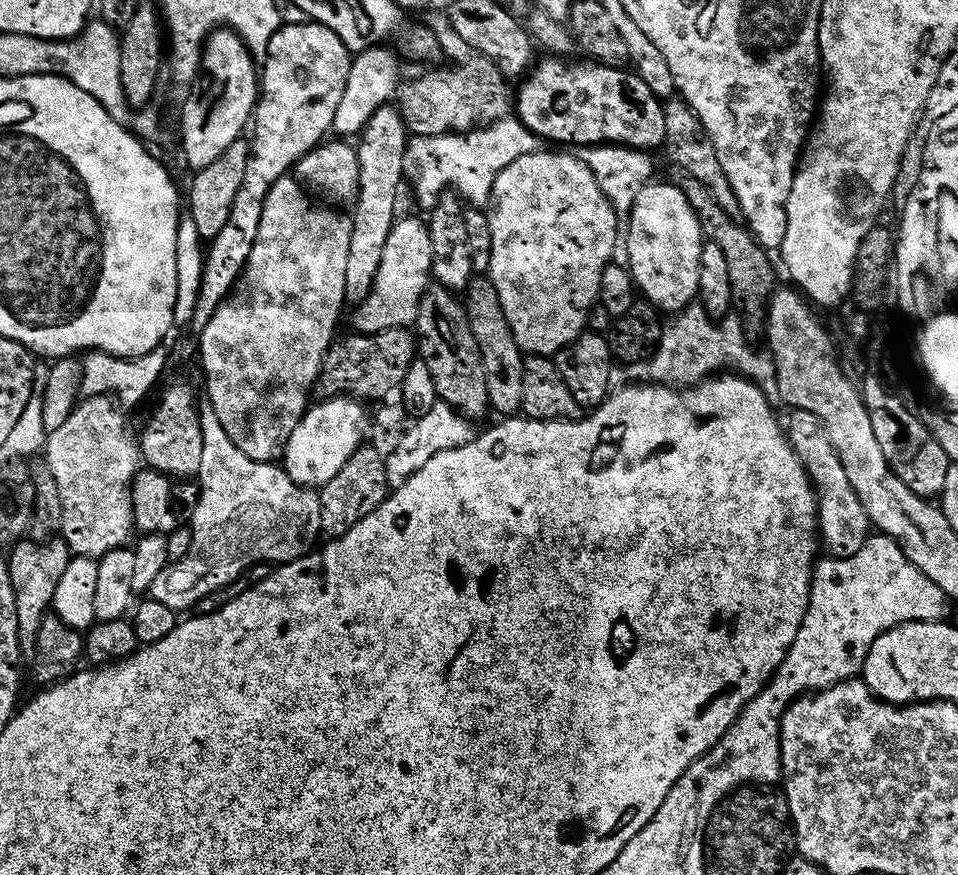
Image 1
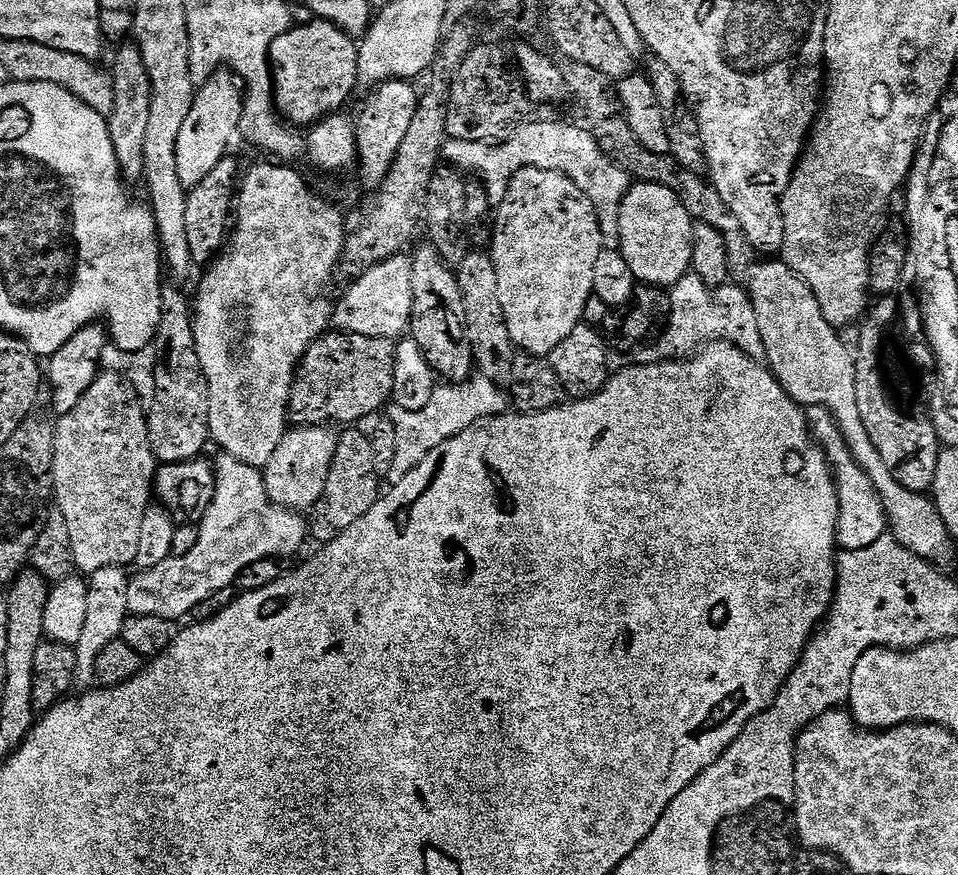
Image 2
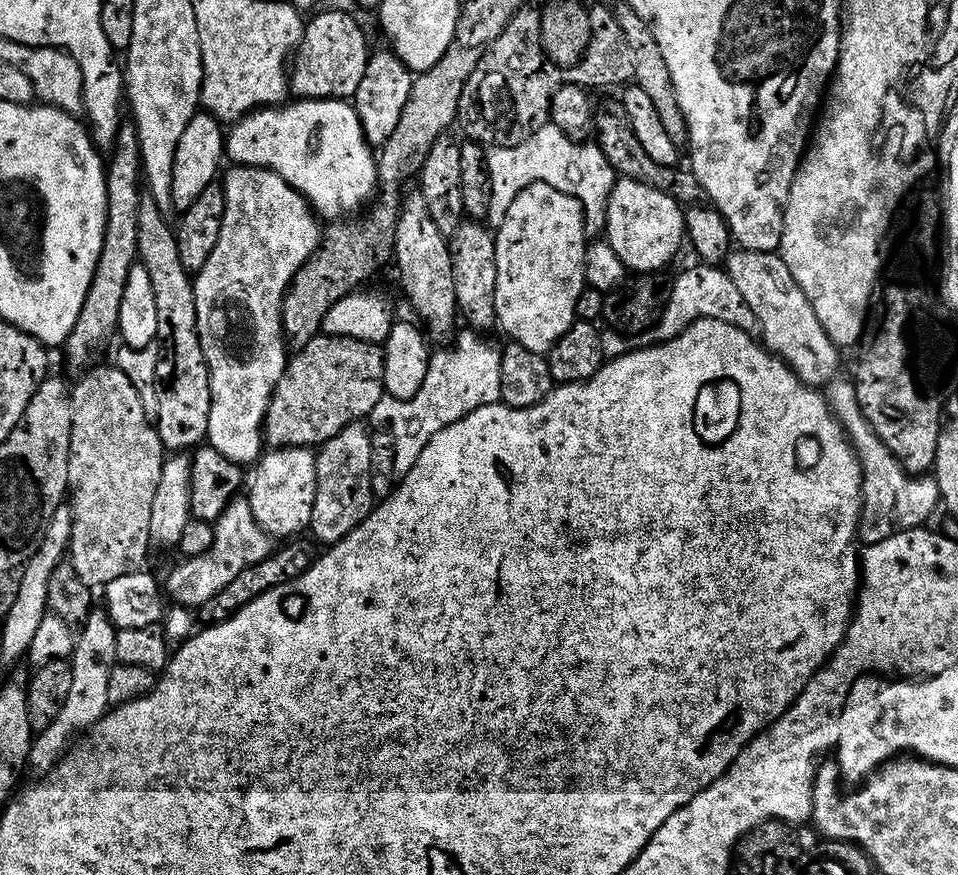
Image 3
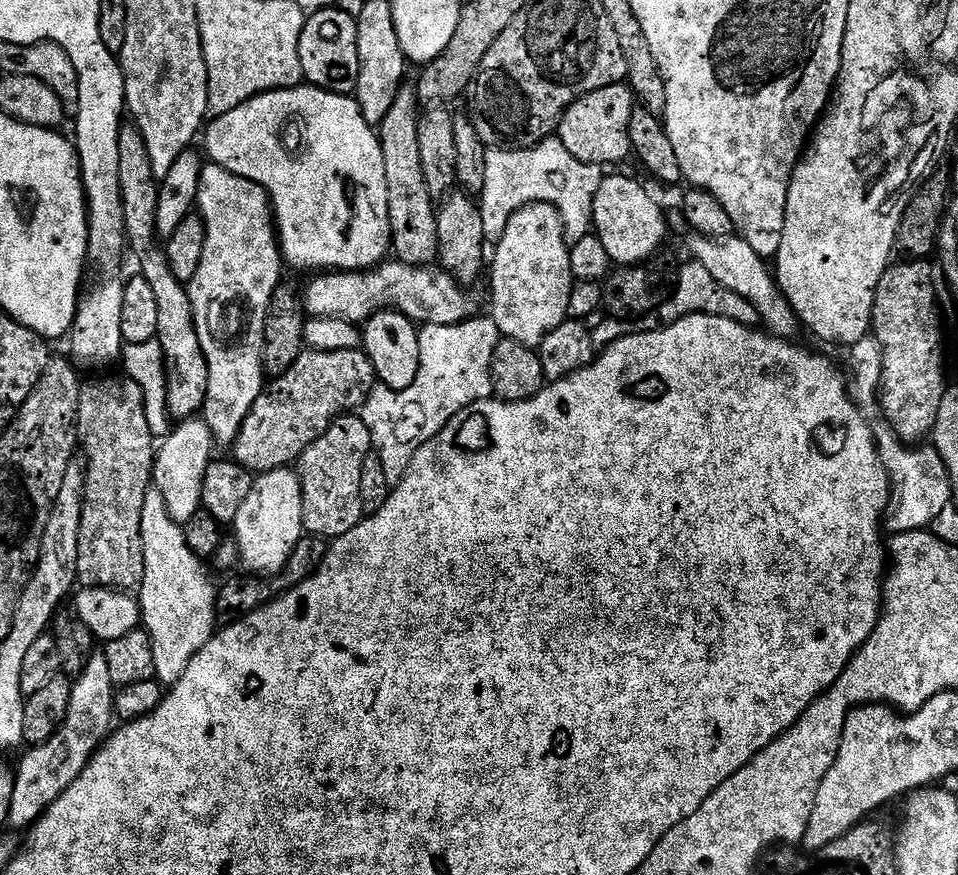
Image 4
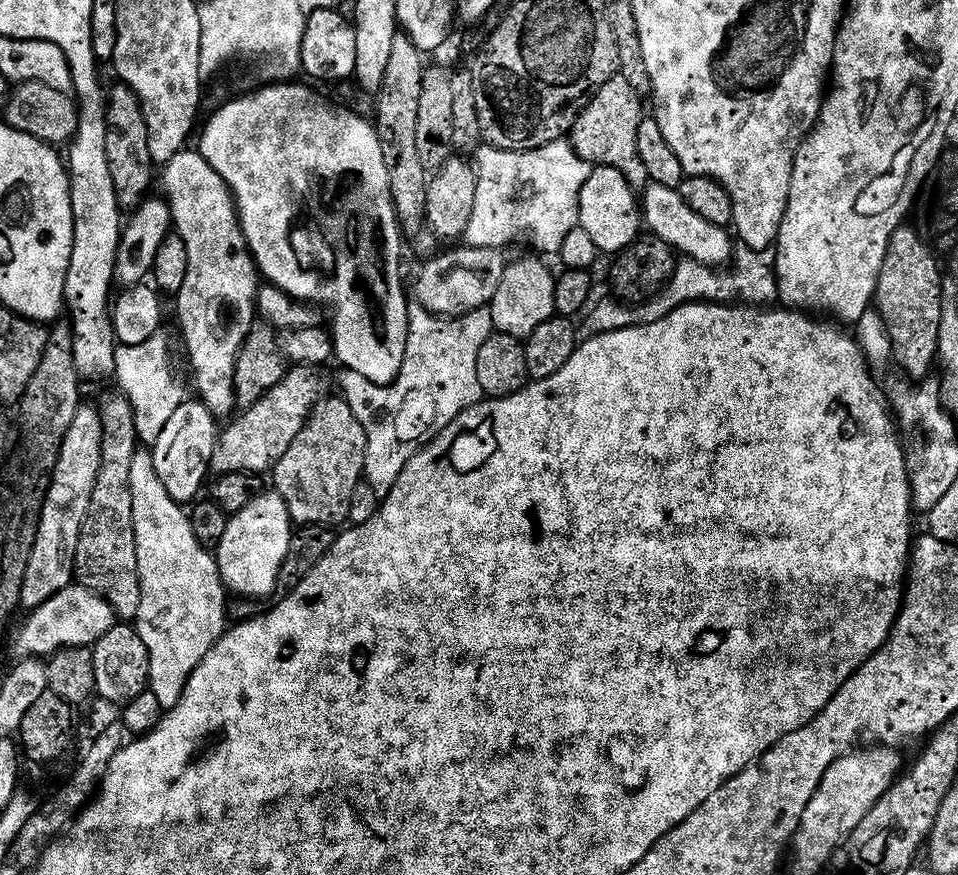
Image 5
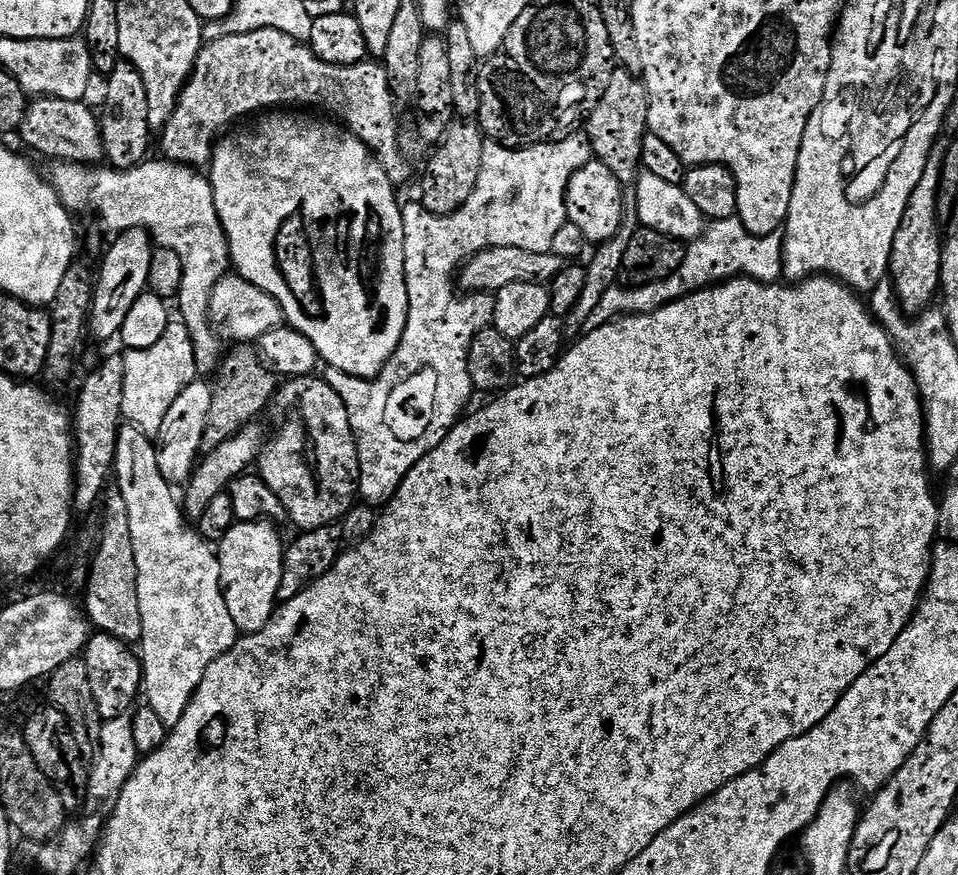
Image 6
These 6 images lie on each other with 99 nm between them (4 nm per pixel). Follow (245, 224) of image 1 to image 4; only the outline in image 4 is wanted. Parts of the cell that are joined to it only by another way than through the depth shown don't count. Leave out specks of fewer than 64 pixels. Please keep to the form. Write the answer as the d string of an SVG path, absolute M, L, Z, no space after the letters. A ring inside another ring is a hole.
M331 6L307 17L298 54L302 58L305 81L311 87L324 88L328 92L355 93L359 70L356 16Z

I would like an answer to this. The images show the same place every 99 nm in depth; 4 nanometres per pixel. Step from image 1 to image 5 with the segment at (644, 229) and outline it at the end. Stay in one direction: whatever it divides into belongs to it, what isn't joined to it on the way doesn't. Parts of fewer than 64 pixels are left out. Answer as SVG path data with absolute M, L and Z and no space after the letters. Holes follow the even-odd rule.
M593 167L592 173L586 176L586 186L582 186L578 227L590 234L601 254L625 252L642 235L642 204L637 189L631 188L618 170Z

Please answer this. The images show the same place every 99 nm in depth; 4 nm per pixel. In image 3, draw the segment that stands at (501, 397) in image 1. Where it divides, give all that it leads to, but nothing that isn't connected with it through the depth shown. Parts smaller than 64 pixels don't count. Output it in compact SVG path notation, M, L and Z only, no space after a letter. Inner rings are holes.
M464 222L455 234L450 237L452 250L452 265L454 266L454 290L456 291L456 306L469 329L484 330L480 328L497 327L496 323L496 283L498 282L498 270L496 269L496 238L495 235L480 222Z

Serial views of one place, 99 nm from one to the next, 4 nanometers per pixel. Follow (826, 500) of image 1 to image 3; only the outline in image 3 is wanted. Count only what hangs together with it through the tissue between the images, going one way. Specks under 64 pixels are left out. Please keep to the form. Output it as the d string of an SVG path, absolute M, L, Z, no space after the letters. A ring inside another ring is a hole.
M836 396L830 400L830 412L835 422L843 429L848 438L856 460L860 463L860 531L858 540L861 545L886 542L899 532L909 532L911 528L923 528L928 519L941 507L940 487L931 475L909 476L900 463L886 450L878 434L866 422L860 403L854 398Z

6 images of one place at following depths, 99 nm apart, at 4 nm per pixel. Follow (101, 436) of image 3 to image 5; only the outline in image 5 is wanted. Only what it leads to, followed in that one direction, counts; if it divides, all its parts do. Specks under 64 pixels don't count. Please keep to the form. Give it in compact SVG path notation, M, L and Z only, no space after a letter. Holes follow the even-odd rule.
M122 394L99 401L102 418L102 470L90 514L78 538L75 583L98 594L124 622L135 621L142 601L138 566L138 546L134 538L134 502L130 498L130 462L138 450L134 410Z

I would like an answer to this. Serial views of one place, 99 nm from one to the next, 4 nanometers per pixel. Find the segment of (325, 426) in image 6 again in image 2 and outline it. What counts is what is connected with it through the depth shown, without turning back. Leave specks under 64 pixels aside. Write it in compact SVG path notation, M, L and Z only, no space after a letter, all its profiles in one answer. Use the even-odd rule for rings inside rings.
M352 426L339 433L334 462L326 478L326 490L315 506L316 517L311 517L310 520L310 536L313 541L317 540L317 545L329 544L334 538L350 530L350 526L354 526L358 518L370 514L370 510L380 501L382 476L381 473L380 476L376 473L376 448L372 445L371 438L360 430L359 427Z

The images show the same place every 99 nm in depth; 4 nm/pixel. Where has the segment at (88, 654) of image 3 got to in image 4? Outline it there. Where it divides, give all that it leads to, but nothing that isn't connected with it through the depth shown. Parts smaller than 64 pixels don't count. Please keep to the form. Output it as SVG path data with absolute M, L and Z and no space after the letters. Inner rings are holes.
M93 654L86 662L86 666L80 672L80 675L72 680L69 706L66 707L65 718L64 721L61 722L59 730L46 742L31 745L31 747L27 749L29 752L21 758L20 765L18 763L15 765L16 781L14 782L14 795L10 797L10 812L7 822L9 829L29 829L32 824L39 820L42 813L80 777L82 770L86 770L86 766L91 762L92 756L96 753L96 749L99 748L110 735L110 729L114 724L112 707L114 706L115 697L116 693L114 691L114 685L110 680L106 658L103 654Z

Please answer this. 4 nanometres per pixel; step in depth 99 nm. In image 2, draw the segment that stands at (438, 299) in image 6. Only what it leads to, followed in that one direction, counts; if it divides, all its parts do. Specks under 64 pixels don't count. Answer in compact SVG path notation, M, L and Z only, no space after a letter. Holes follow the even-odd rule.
M540 120L537 124L525 123L503 142L470 142L449 139L444 146L443 159L451 167L465 174L475 174L483 180L484 188L493 206L498 206L506 198L506 190L516 172L524 168L554 170L569 176L590 198L600 223L607 247L619 248L620 227L618 218L622 214L622 198L626 198L630 187L628 173L610 159L600 149L596 139L581 128L579 123L563 124L560 120ZM479 374L458 384L437 383L426 408L417 412L407 412L393 407L391 411L392 420L396 423L396 453L392 456L392 469L389 470L388 476L386 472L387 483L394 485L402 482L402 478L406 478L406 474L410 474L410 470L414 470L414 466L418 466L422 458L430 454L430 450L442 446L442 442L464 433L466 429L505 415L509 408L510 400L507 393L499 385Z

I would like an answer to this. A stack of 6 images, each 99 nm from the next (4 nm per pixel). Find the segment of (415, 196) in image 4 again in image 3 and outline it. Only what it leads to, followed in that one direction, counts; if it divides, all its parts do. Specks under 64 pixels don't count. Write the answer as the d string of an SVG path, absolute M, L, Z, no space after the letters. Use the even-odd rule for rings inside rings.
M413 198L405 208L403 205L396 217L394 268L400 271L400 284L416 311L415 319L423 325L427 335L433 341L444 340L448 335L451 337L456 320L458 324L458 309L450 240L440 233L438 226L434 226L434 218L430 218L424 201L419 198Z

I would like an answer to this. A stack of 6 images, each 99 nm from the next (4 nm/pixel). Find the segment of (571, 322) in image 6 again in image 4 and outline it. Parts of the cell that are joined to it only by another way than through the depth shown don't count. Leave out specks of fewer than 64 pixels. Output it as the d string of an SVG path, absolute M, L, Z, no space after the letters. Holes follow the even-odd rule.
M627 83L611 84L593 92L586 92L564 110L560 118L558 138L574 158L583 164L620 164L633 155L628 127L634 107L634 97Z

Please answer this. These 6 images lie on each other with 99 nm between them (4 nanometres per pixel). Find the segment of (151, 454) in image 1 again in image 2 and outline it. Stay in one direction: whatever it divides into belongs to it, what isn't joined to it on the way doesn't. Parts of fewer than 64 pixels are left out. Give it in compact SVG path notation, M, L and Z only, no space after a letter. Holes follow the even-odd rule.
M171 286L165 287L160 311L160 326L156 330L154 348L161 352L155 361L156 396L150 402L146 415L150 444L160 464L173 464L197 459L210 444L210 390L202 362L196 353L192 321L194 308L182 293Z

